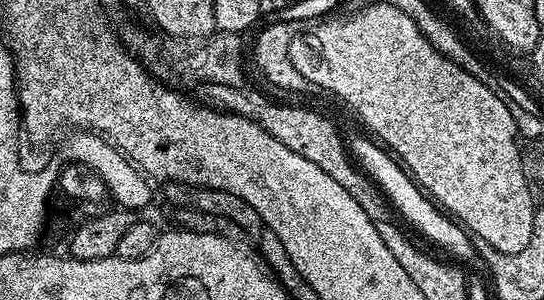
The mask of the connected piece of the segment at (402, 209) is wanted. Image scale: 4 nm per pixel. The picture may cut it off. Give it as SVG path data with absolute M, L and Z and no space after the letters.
M369 135L349 137L347 150L355 165L362 170L375 184L380 187L390 201L390 205L400 215L418 230L426 239L450 251L454 258L476 261L478 252L472 244L471 235L460 226L455 219L446 215L435 203L419 188L403 165L383 146Z

